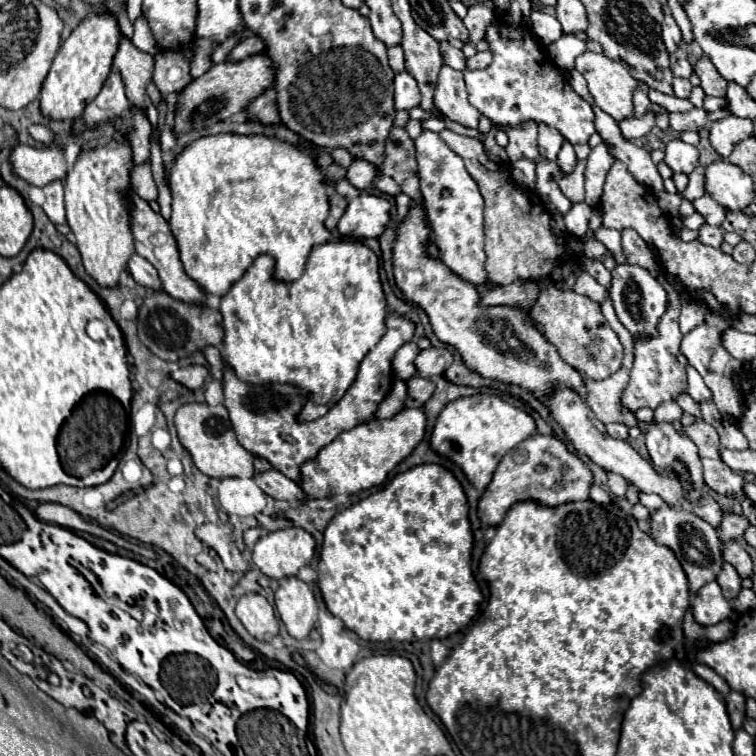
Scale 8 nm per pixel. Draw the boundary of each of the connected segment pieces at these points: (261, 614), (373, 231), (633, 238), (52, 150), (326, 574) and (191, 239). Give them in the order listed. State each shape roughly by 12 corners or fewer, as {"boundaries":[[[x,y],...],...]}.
{"boundaries":[[[241,596],[235,610],[247,632],[263,642],[279,634],[263,596]],[[373,194],[353,198],[337,230],[379,238],[391,204]],[[621,230],[627,262],[657,276],[661,266],[653,260],[645,240],[635,230]],[[57,146],[11,148],[13,174],[35,186],[65,180]],[[421,464],[333,516],[317,584],[363,640],[447,638],[483,600],[469,506]],[[203,136],[169,186],[187,276],[225,296],[259,254],[275,280],[325,244],[311,156]]]}

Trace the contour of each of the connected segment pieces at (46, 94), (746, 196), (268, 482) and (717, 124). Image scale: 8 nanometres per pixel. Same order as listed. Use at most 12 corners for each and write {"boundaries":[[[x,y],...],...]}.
{"boundaries":[[[83,20],[61,44],[41,114],[75,120],[107,80],[119,26]],[[727,160],[709,164],[705,190],[725,210],[743,210],[753,180]],[[279,470],[253,474],[257,486],[279,500],[307,500]],[[727,116],[711,124],[711,146],[727,158],[753,134],[749,118]]]}

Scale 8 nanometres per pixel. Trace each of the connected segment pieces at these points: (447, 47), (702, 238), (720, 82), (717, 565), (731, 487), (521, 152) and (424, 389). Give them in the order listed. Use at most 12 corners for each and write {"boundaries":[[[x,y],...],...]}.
{"boundaries":[[[439,42],[443,62],[465,70],[465,56],[449,42]],[[703,224],[699,242],[719,248],[723,242],[721,226]],[[699,58],[695,74],[707,96],[725,96],[727,80],[709,58]],[[663,504],[651,512],[655,542],[673,550],[693,594],[721,570],[711,524]],[[701,460],[717,494],[743,493],[745,480],[721,460]],[[537,124],[505,128],[511,160],[543,160],[537,150]],[[411,376],[403,406],[421,408],[435,390],[429,378]]]}

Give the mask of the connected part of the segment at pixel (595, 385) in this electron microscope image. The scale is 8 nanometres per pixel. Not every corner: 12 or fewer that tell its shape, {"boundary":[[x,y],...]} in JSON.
{"boundary":[[633,346],[619,372],[605,380],[585,378],[581,396],[603,422],[643,424],[621,410],[621,390],[629,382]]}

